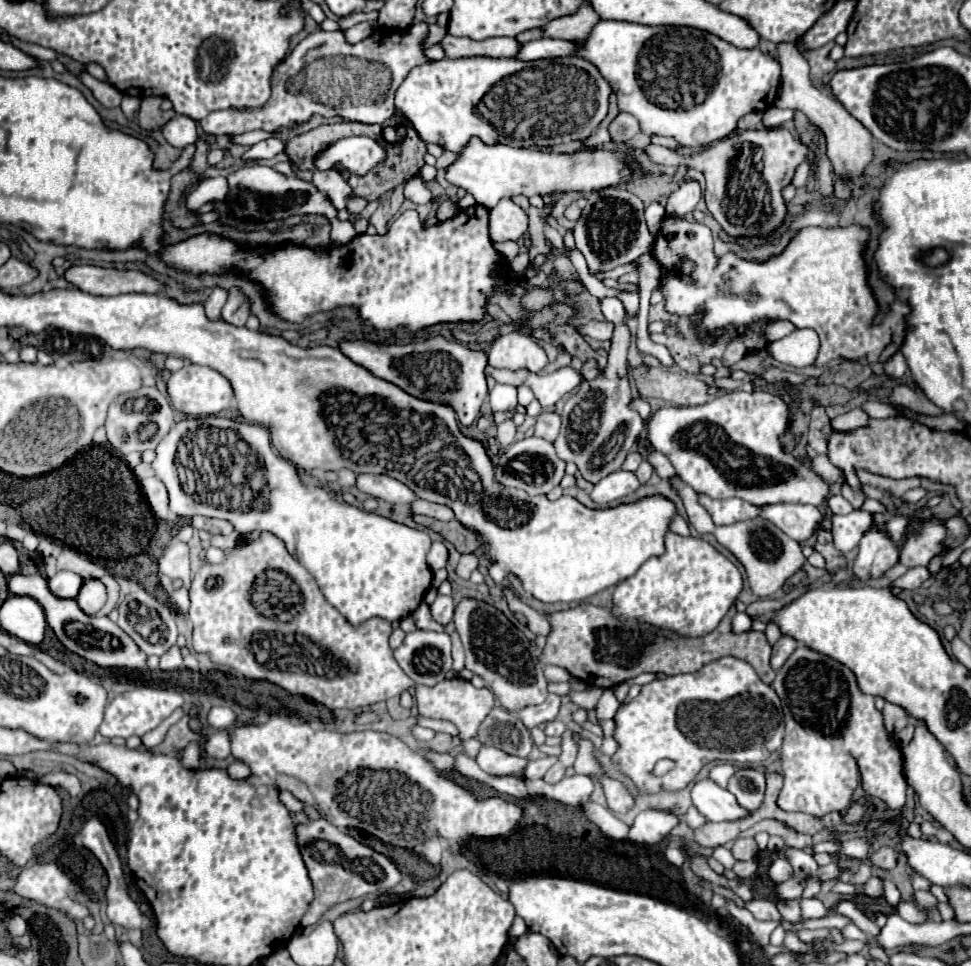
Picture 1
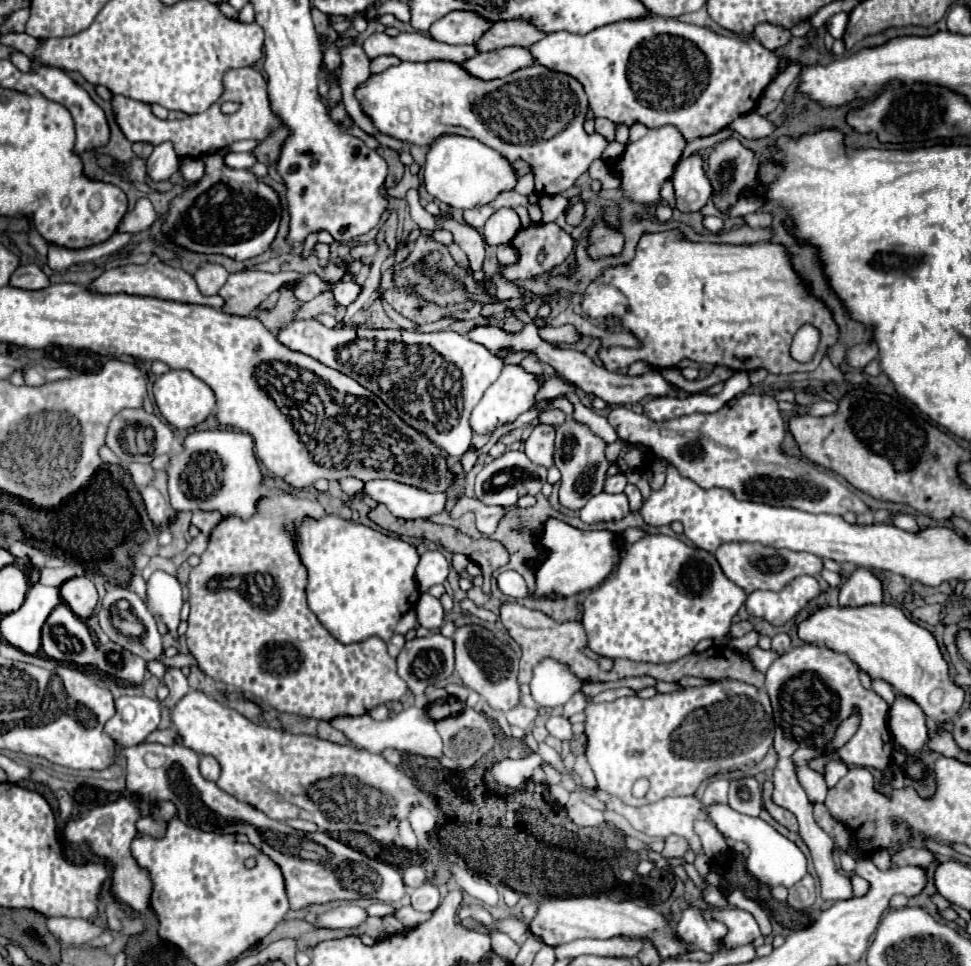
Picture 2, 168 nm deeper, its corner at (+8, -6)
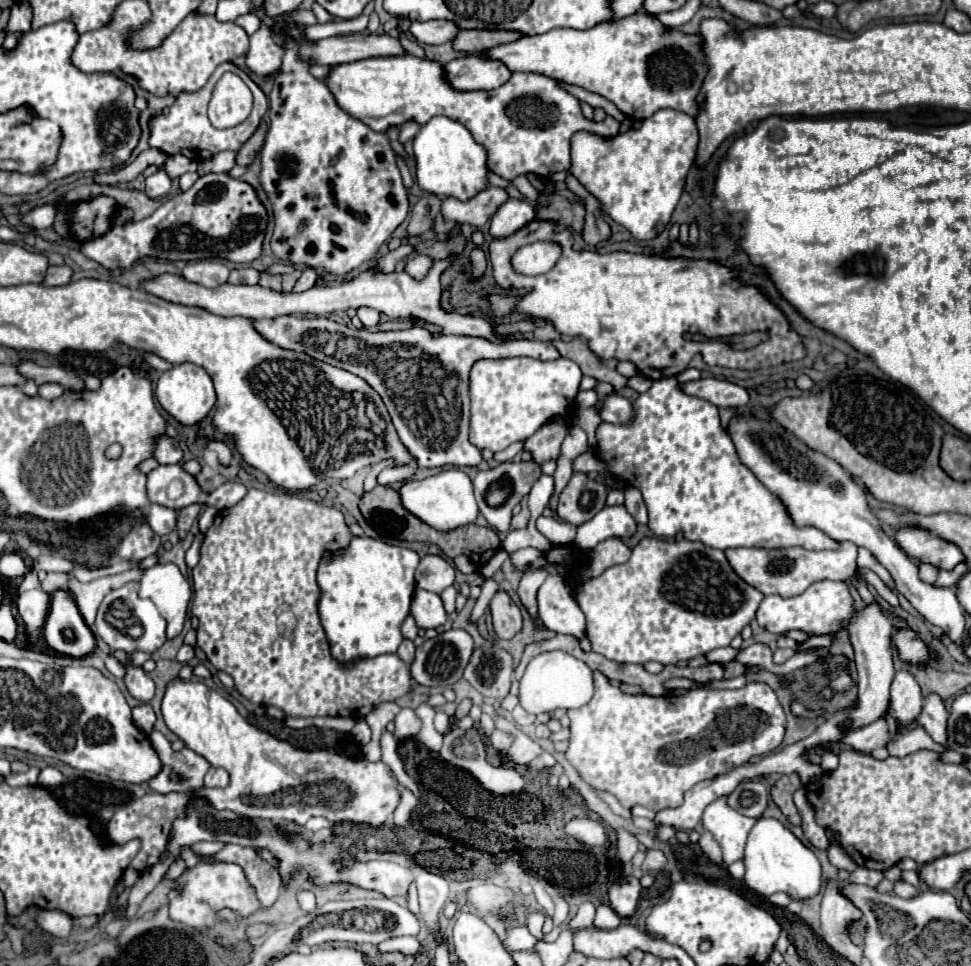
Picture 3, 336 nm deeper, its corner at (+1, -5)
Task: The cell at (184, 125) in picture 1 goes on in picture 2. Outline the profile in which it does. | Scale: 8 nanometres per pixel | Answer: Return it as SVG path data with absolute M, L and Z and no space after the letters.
M162 142L148 156L148 176L152 180L168 180L172 172L178 168L178 156L174 152L174 144Z

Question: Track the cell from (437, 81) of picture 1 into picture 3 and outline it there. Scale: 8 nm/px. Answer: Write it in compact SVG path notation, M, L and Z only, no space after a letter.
M395 55L335 65L323 77L323 83L339 107L373 131L383 133L391 125L403 125L409 119L427 123L435 115L459 121L485 147L487 167L507 181L529 171L543 179L549 179L555 171L569 171L569 139L581 129L603 137L619 133L619 121L611 115L601 123L587 119L581 113L579 99L539 73L513 73L505 85L491 91L455 91L445 81L443 67L437 61Z

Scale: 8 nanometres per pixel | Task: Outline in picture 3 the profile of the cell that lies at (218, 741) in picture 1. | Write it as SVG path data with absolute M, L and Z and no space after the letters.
M211 767L203 779L205 787L227 787L229 785L229 773L219 767Z

